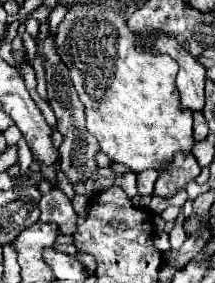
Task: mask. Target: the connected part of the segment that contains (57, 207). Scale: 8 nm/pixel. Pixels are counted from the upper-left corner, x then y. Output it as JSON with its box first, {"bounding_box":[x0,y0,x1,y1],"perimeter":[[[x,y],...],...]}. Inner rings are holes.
{"bounding_box":[40,189,76,235],"perimeter":[[[50,189],[40,199],[40,221],[58,225],[60,235],[74,235],[76,231],[76,213],[70,199],[60,189]]]}

